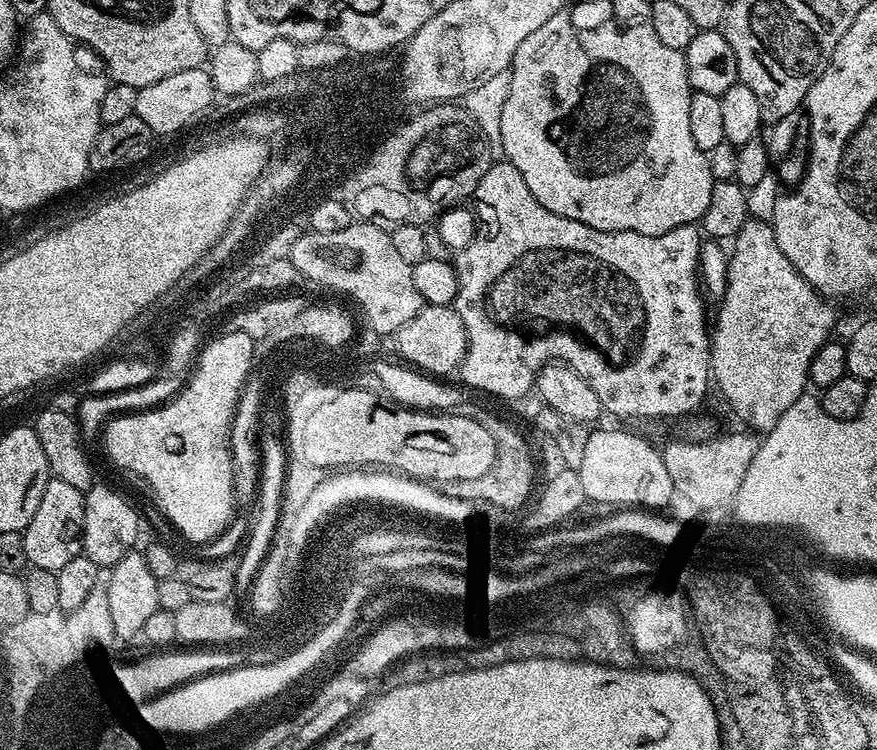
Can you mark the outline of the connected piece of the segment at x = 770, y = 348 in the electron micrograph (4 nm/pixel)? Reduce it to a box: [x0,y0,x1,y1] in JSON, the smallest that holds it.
[710,218,836,434]

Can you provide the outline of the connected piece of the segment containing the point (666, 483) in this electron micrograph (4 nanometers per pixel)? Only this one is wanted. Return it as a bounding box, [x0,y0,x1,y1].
[577,429,674,509]

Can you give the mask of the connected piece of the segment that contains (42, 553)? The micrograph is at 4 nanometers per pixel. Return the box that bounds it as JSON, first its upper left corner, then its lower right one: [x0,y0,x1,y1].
[23,478,84,572]

